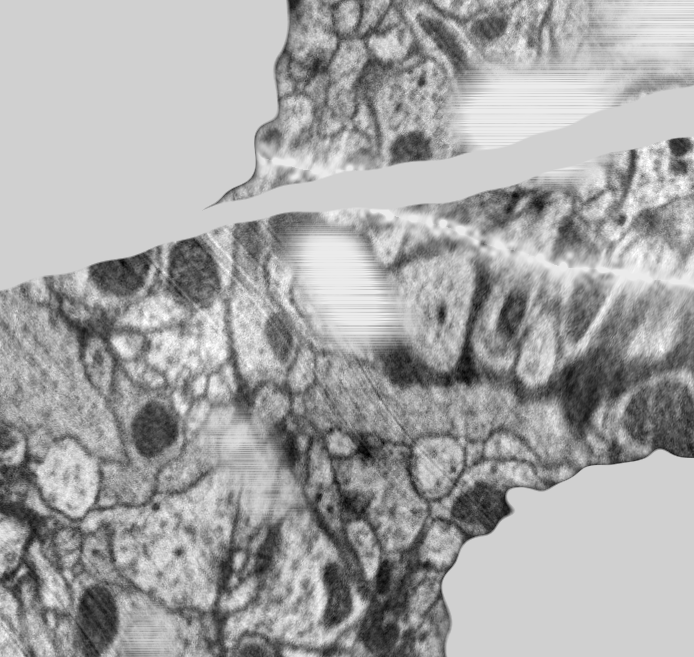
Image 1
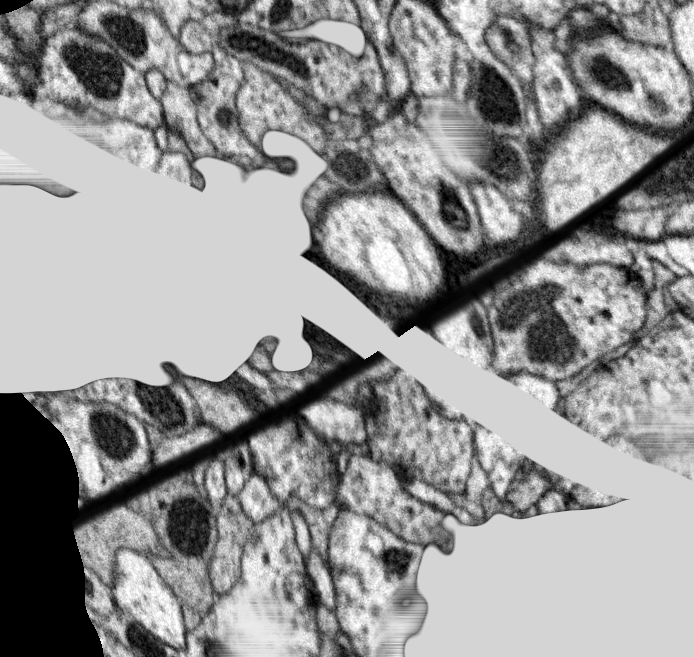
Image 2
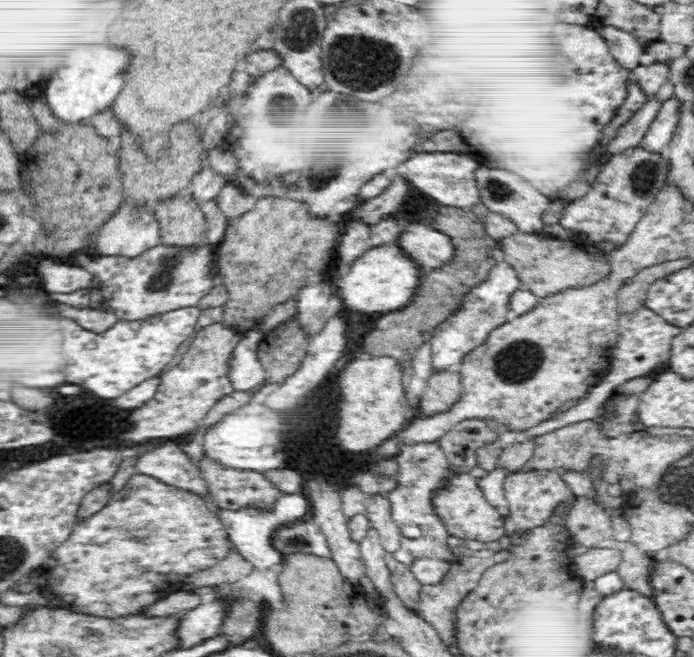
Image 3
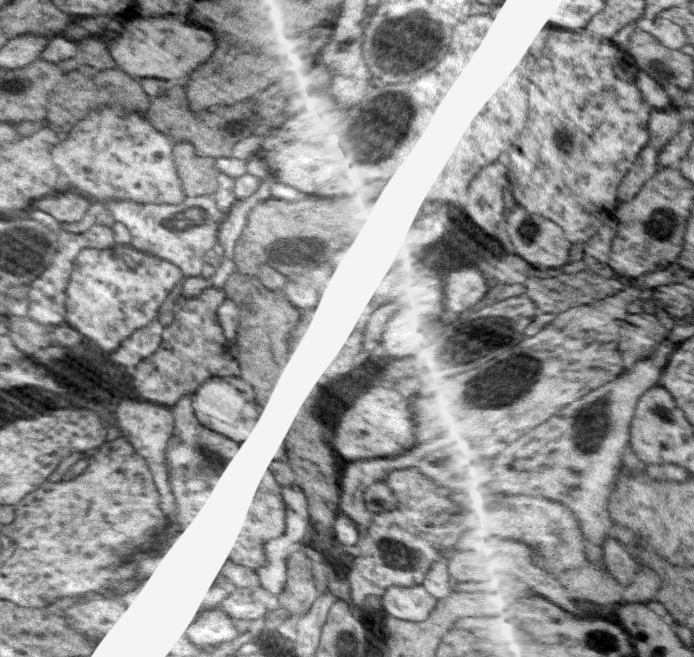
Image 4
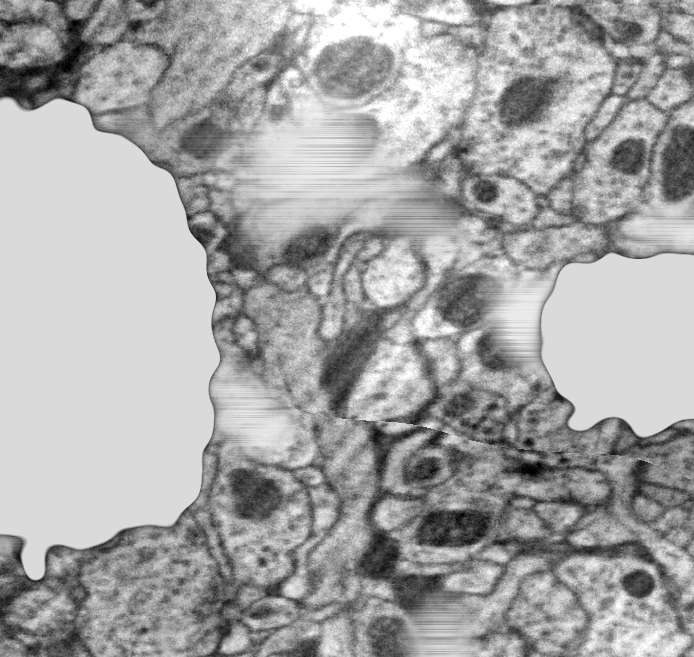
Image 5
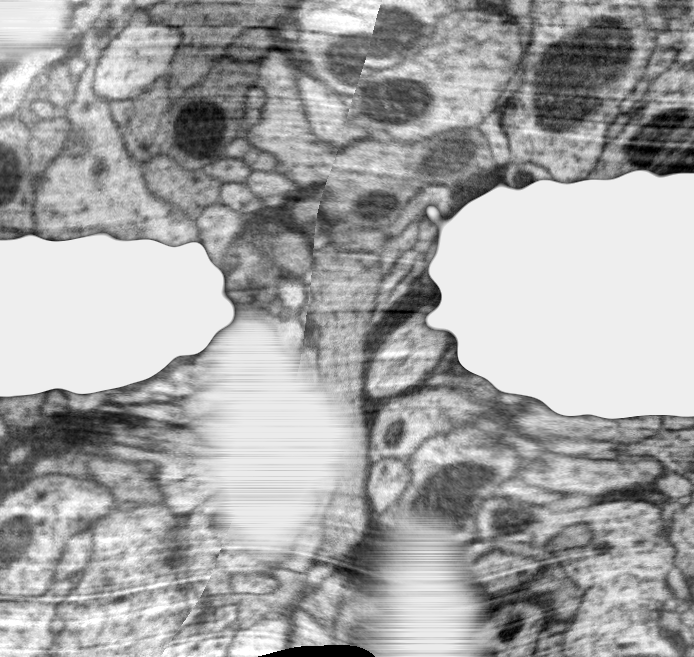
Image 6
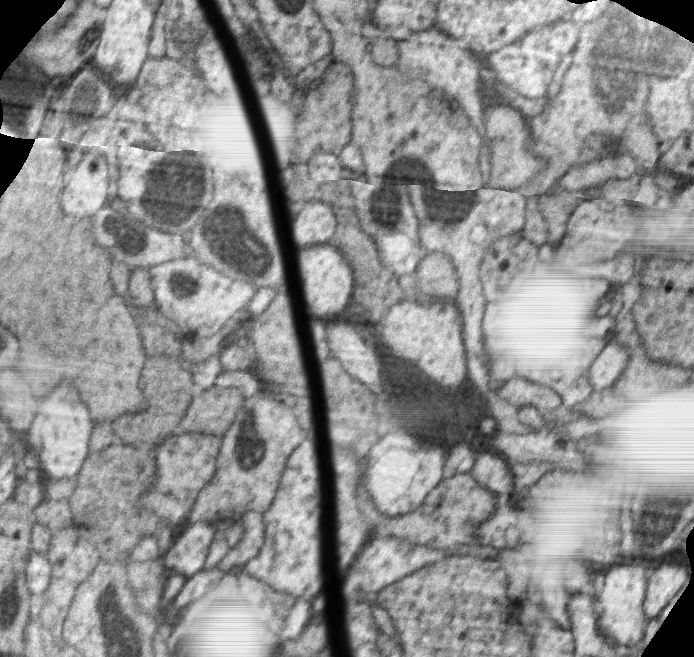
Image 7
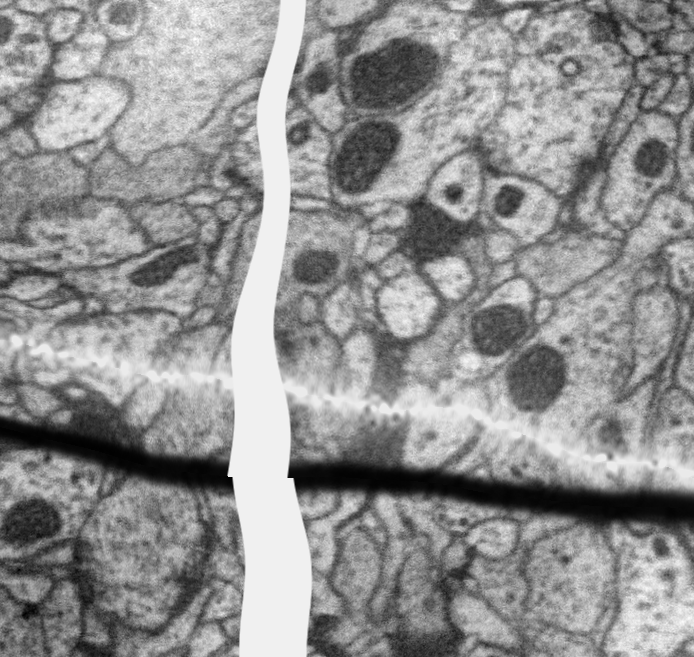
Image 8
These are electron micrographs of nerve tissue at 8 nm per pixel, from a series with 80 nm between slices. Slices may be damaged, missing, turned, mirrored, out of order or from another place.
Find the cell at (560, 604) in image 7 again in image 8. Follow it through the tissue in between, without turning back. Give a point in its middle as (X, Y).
(229, 601)

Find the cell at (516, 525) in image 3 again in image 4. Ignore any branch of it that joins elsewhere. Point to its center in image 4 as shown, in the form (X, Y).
(398, 549)

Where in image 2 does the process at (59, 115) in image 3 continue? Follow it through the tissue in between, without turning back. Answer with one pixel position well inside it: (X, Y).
(142, 590)

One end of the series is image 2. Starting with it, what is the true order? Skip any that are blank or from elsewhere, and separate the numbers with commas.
2, 6, 1, 5, 4, 8, 7, 3

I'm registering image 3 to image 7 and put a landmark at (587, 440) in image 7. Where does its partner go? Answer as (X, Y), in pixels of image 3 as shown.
(372, 585)

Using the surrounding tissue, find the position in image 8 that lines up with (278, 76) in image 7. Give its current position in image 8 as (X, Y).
(577, 193)

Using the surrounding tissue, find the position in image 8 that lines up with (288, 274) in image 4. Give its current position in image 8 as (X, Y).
(322, 291)

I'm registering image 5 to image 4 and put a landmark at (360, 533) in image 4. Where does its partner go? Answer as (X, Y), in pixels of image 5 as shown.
(397, 516)

